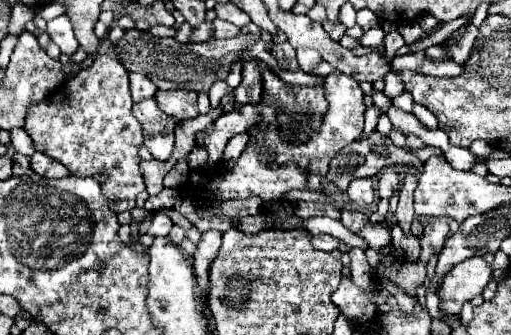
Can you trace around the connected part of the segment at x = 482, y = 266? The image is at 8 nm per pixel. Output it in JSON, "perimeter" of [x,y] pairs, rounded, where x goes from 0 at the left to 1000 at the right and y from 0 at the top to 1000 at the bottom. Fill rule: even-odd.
{"perimeter":[[[930,761],[914,779],[902,779],[867,827],[867,863],[859,875],[867,928],[879,940],[898,934],[902,910],[941,881],[957,839],[961,839],[961,797],[945,767]]]}

